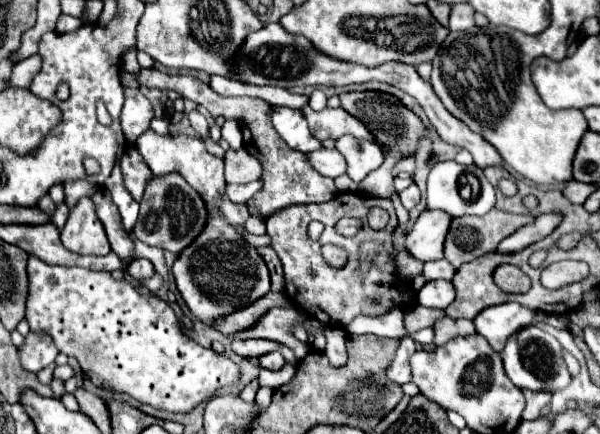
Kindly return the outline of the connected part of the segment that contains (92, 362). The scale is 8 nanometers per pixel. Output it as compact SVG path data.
M34 256L28 260L28 278L30 294L26 302L26 320L30 322L30 332L50 336L62 354L78 360L82 372L94 386L128 394L158 410L190 412L220 388L240 380L238 364L186 336L174 310L164 300L138 294L126 280L114 280L108 272L92 272L78 266L50 266Z

